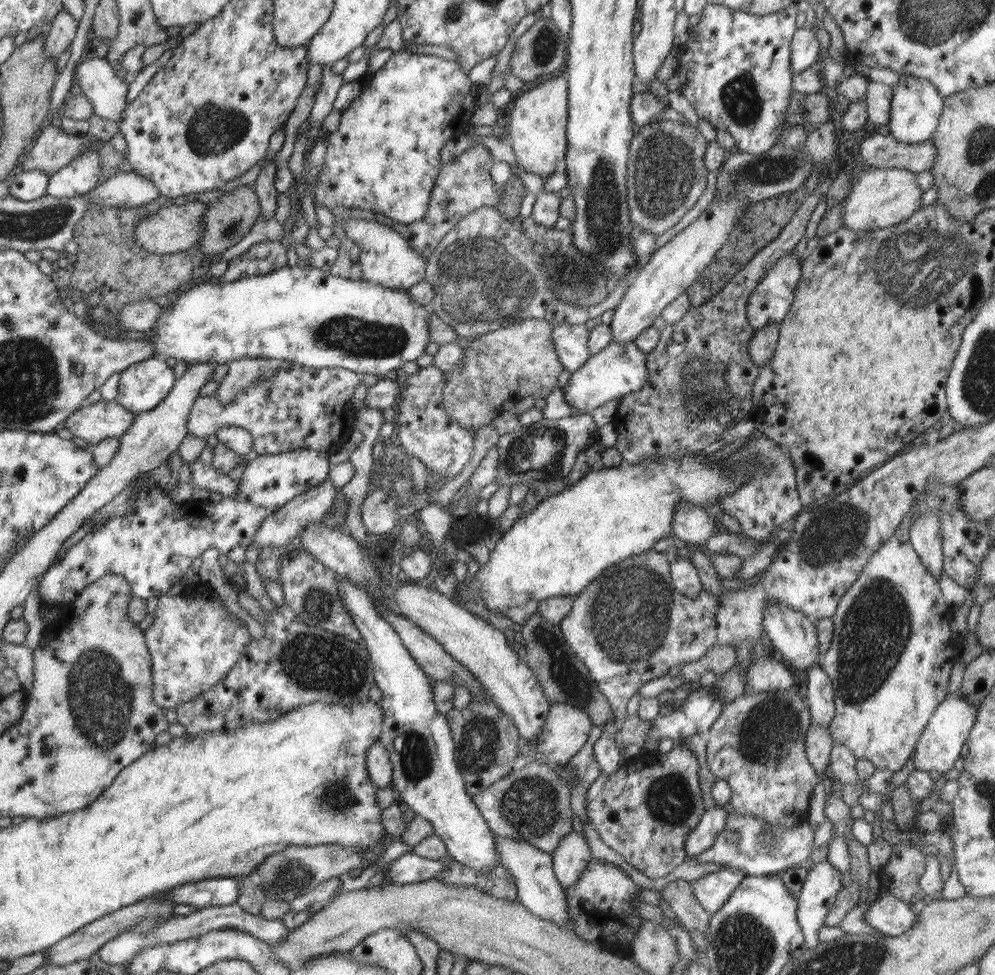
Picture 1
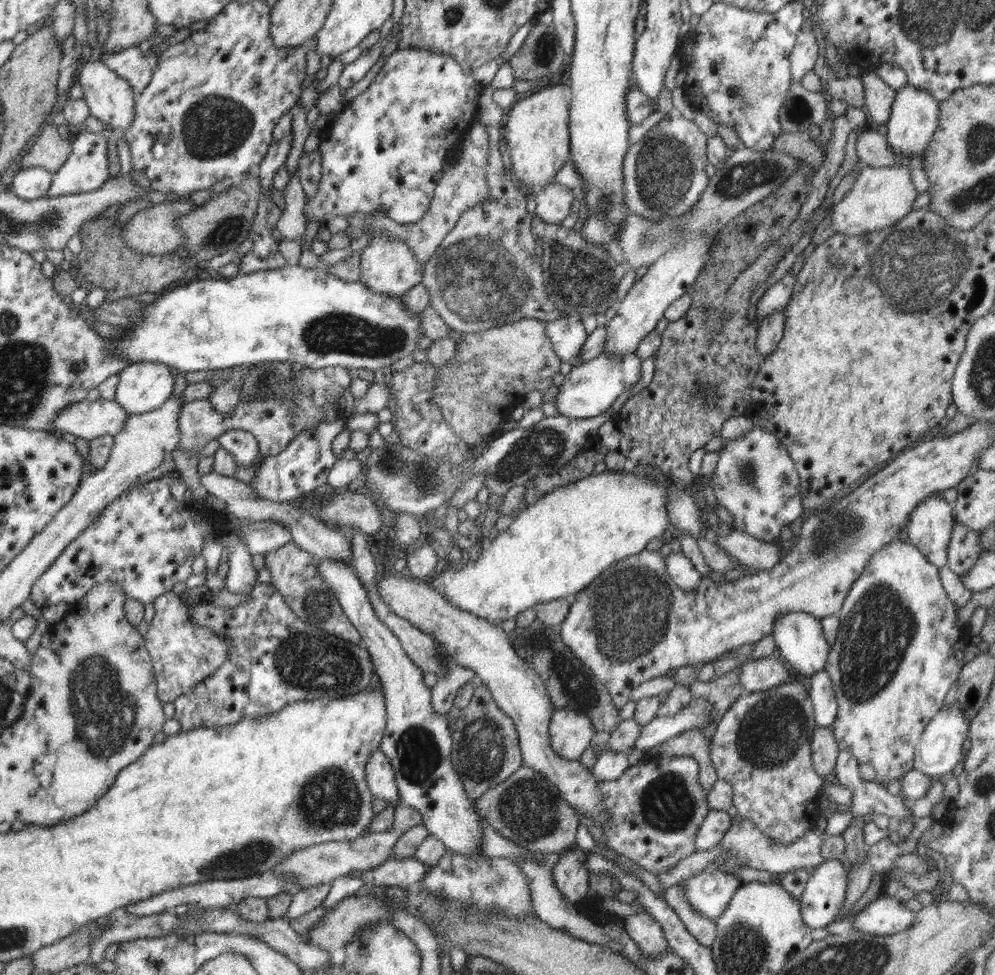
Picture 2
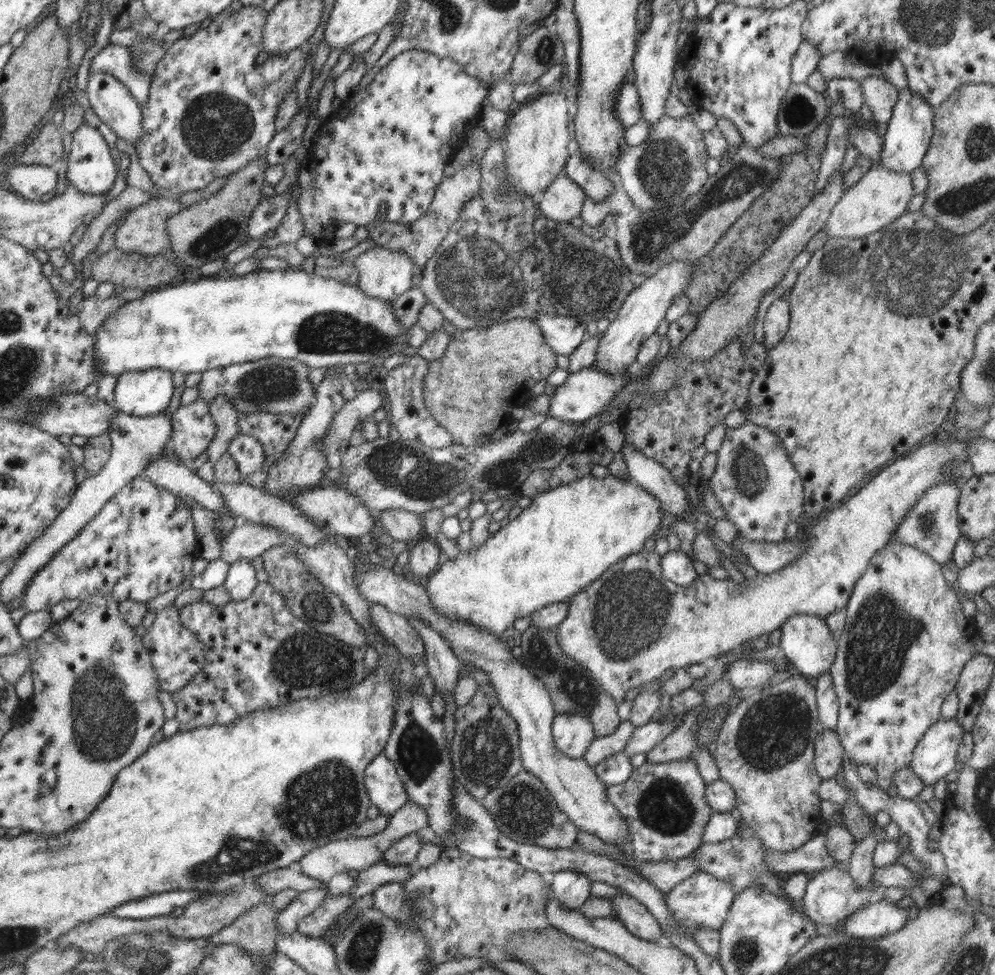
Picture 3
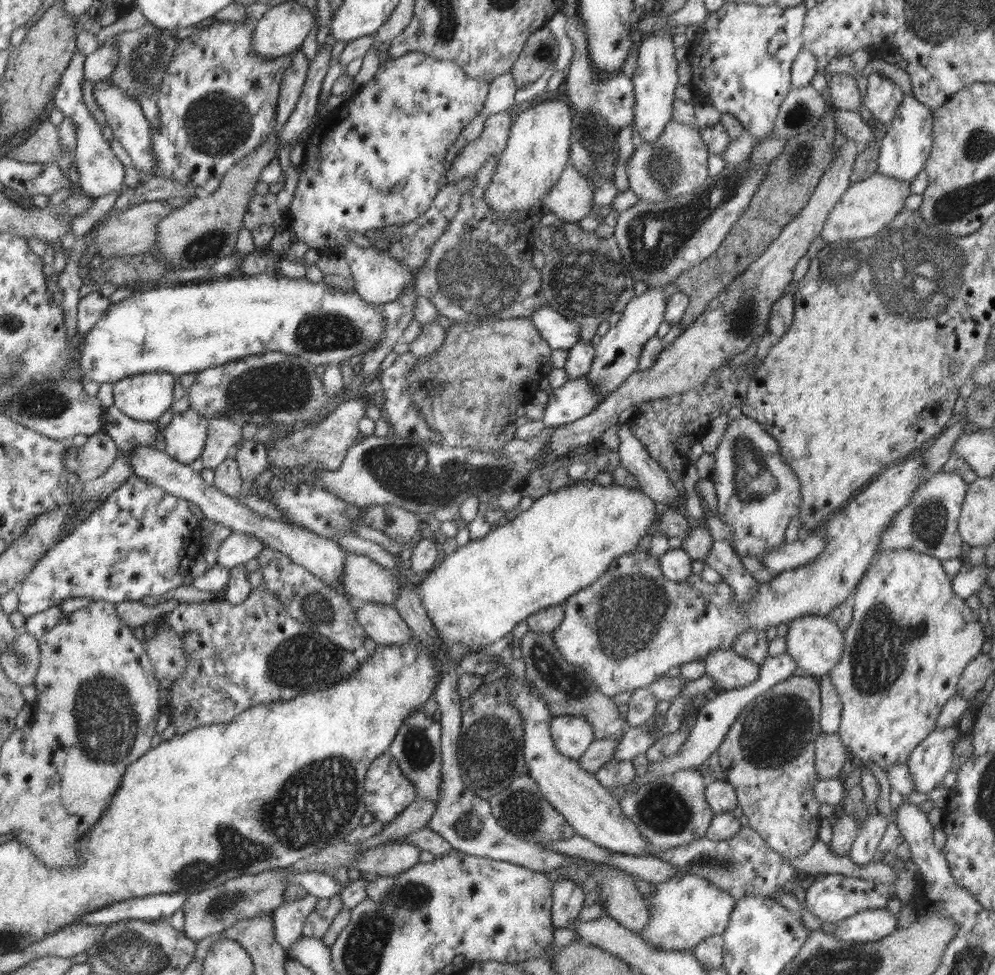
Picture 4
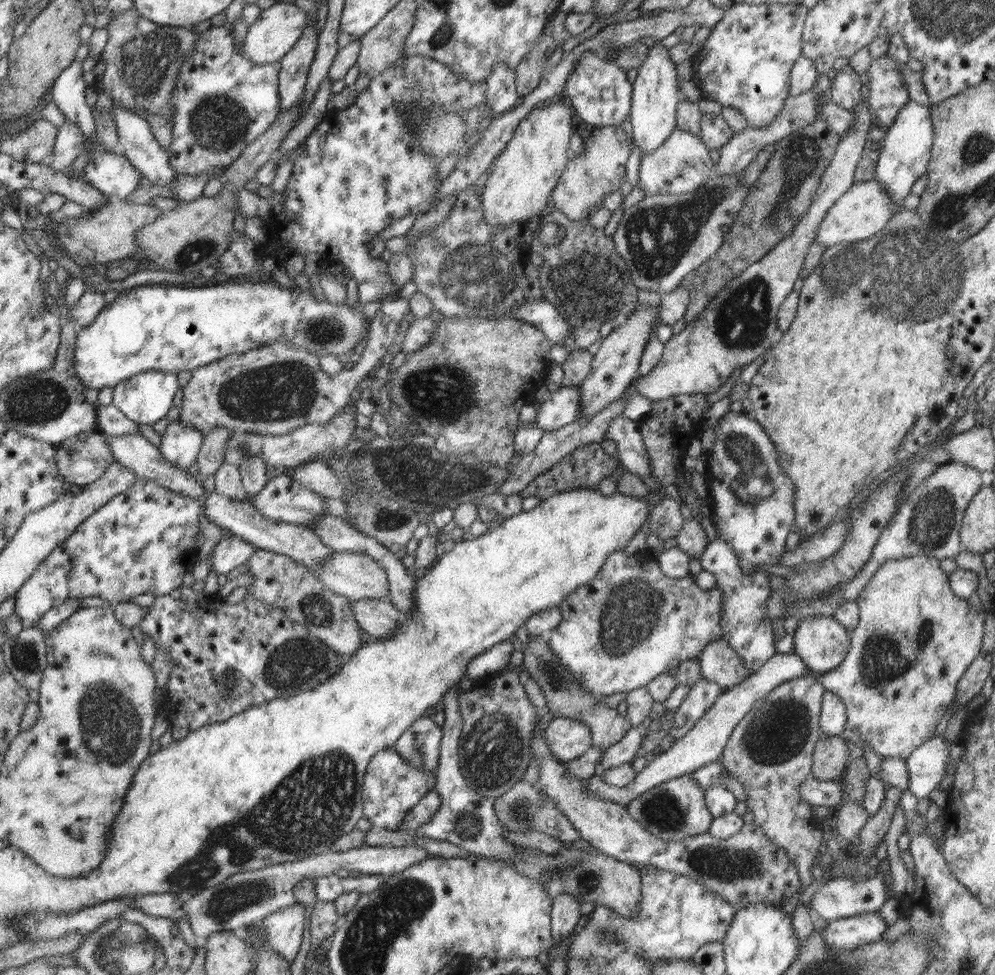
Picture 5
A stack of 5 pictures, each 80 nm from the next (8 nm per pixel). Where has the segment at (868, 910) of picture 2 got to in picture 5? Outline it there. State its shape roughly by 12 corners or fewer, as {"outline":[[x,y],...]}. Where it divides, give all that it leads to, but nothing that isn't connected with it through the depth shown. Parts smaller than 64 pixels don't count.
{"outline":[[876,912],[828,921],[829,949],[878,941],[886,922]]}

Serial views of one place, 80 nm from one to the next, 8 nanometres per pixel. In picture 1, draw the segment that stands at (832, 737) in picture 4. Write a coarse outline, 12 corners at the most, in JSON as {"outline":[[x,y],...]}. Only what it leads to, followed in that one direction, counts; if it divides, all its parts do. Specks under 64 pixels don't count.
{"outline":[[810,725],[806,757],[828,772],[834,740],[828,726]]}

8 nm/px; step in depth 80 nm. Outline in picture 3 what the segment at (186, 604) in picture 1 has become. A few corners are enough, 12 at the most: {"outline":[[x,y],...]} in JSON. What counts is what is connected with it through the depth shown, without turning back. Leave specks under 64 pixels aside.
{"outline":[[180,589],[152,597],[141,637],[160,690],[171,695],[204,666],[204,650],[178,619]]}

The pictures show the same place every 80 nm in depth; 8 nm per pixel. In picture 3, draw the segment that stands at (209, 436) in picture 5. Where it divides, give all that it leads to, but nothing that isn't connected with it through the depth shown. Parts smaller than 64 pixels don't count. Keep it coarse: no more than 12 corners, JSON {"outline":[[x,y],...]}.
{"outline":[[218,395],[209,402],[217,431],[208,445],[213,466],[240,433],[236,407]]}

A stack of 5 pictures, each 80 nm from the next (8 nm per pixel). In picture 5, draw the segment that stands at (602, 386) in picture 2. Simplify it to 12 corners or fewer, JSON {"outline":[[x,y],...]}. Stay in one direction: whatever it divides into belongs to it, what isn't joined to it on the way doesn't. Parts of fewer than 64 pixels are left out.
{"outline":[[560,386],[537,409],[550,432],[580,420],[581,390]]}

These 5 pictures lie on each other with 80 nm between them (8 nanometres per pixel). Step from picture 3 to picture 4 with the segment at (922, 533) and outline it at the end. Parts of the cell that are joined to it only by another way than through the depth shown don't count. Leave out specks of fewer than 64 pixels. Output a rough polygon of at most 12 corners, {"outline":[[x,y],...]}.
{"outline":[[928,476],[882,533],[877,553],[960,557],[968,482]]}

